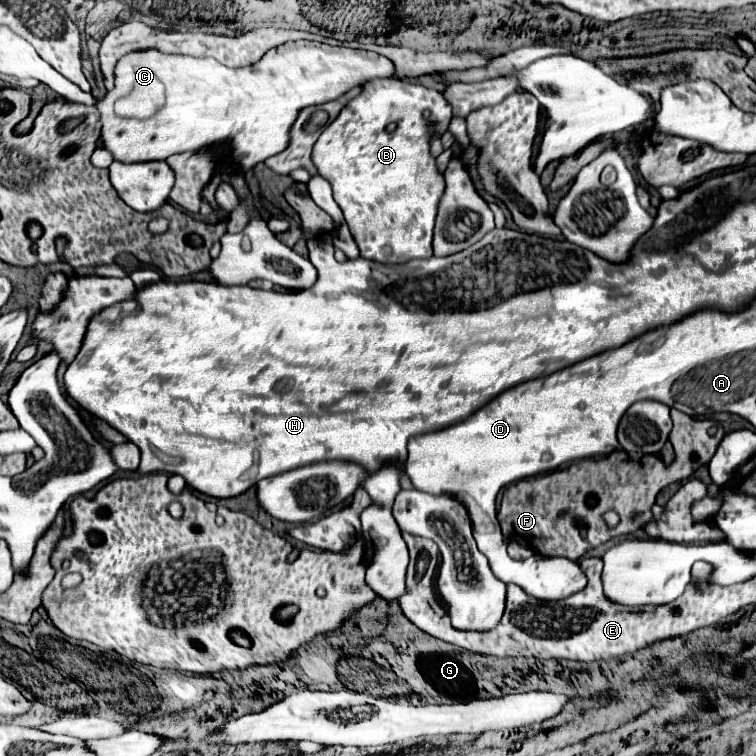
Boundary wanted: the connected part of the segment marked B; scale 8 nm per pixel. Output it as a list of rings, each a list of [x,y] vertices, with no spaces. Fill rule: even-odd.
[[[383,78],[383,80],[371,80],[363,86],[361,94],[355,96],[353,100],[347,102],[347,106],[341,110],[341,114],[325,126],[325,130],[321,132],[319,140],[315,142],[313,146],[313,164],[317,166],[319,174],[331,184],[333,188],[333,198],[335,202],[339,204],[339,208],[343,210],[343,216],[345,216],[345,222],[351,230],[351,236],[359,248],[359,254],[361,258],[367,258],[367,260],[375,260],[375,262],[383,262],[383,264],[403,264],[403,262],[409,262],[413,258],[431,258],[433,256],[433,250],[431,250],[431,238],[433,238],[433,226],[435,226],[435,216],[437,216],[437,206],[439,206],[439,200],[443,196],[443,190],[445,190],[445,180],[443,180],[443,174],[437,170],[435,166],[435,158],[431,156],[429,152],[429,120],[425,118],[425,110],[433,110],[431,114],[431,134],[435,130],[435,116],[443,116],[443,132],[447,130],[447,124],[451,120],[451,106],[449,102],[433,88],[425,88],[421,84],[415,84],[415,82],[409,82],[409,80],[395,80],[395,78]],[[395,122],[397,128],[395,132],[387,132],[385,126]]]

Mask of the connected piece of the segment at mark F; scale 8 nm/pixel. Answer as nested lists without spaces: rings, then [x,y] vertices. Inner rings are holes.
[[[671,410],[671,420],[673,430],[669,440],[675,448],[675,462],[671,466],[665,466],[655,456],[641,456],[635,460],[635,456],[617,450],[605,458],[579,460],[567,468],[507,486],[497,510],[497,520],[501,522],[505,538],[531,546],[543,556],[565,556],[579,560],[593,546],[599,546],[621,534],[637,532],[641,528],[639,516],[649,512],[651,520],[651,506],[657,492],[673,482],[689,478],[699,464],[709,462],[725,436],[723,428],[715,422],[693,420],[679,410]],[[559,510],[567,510],[567,514],[559,516]],[[607,510],[615,510],[621,516],[621,522],[615,528],[607,526],[603,520]]]

